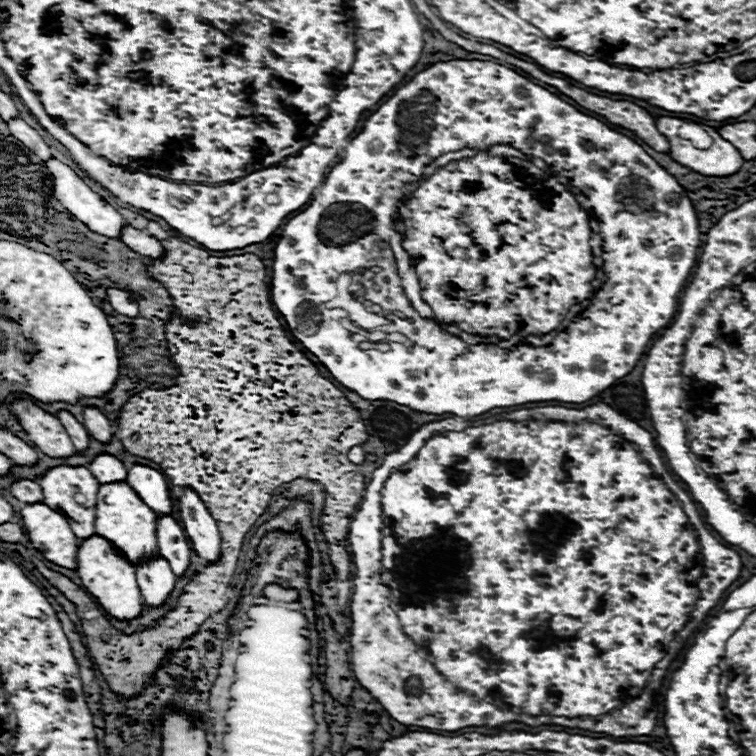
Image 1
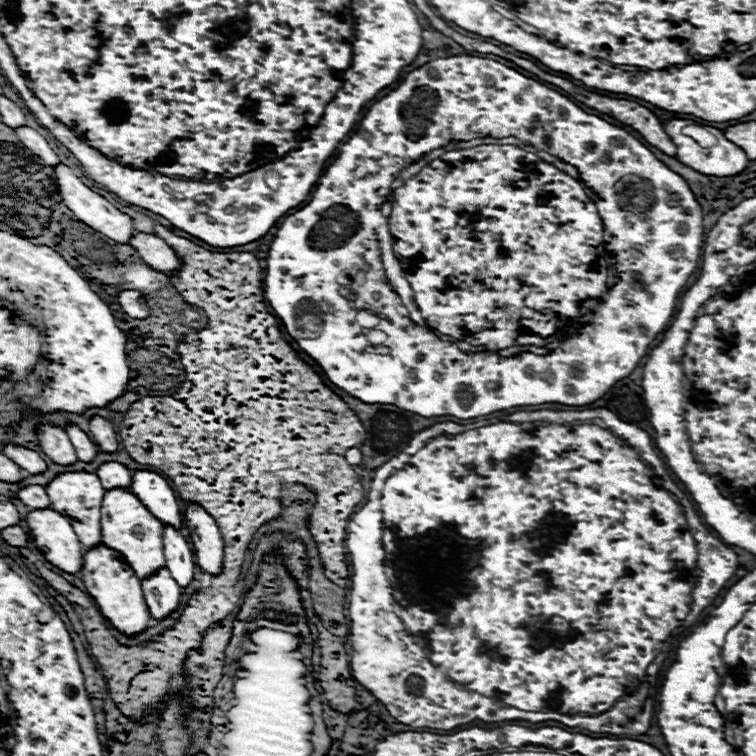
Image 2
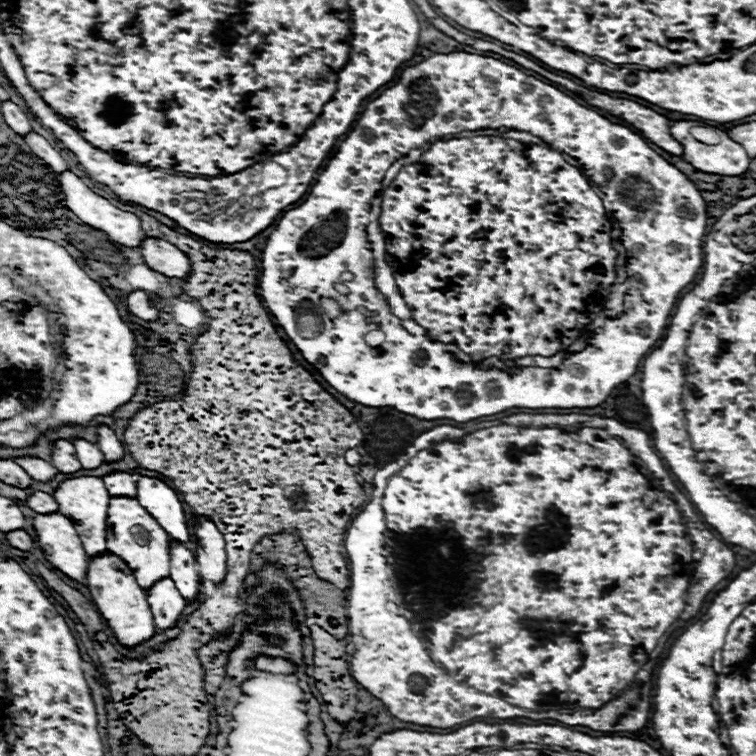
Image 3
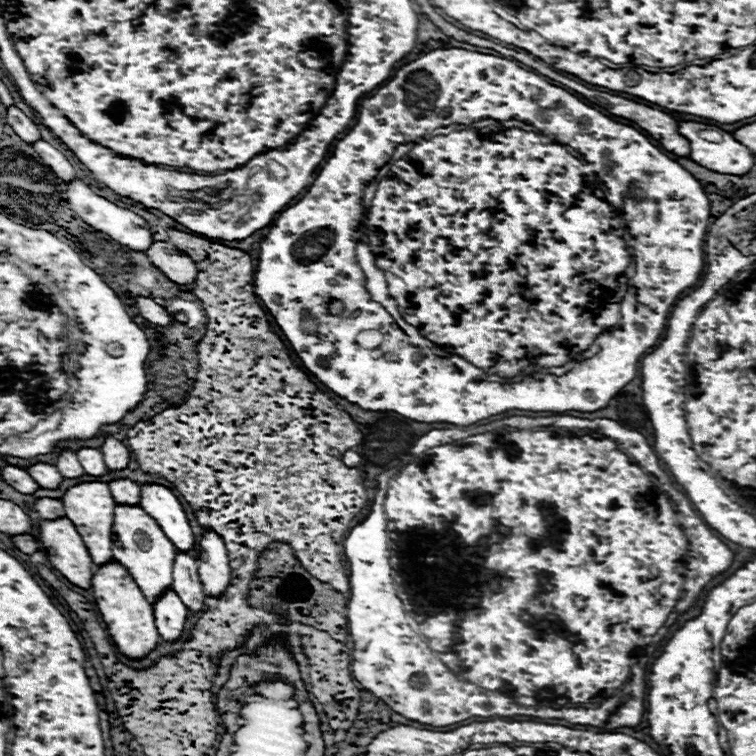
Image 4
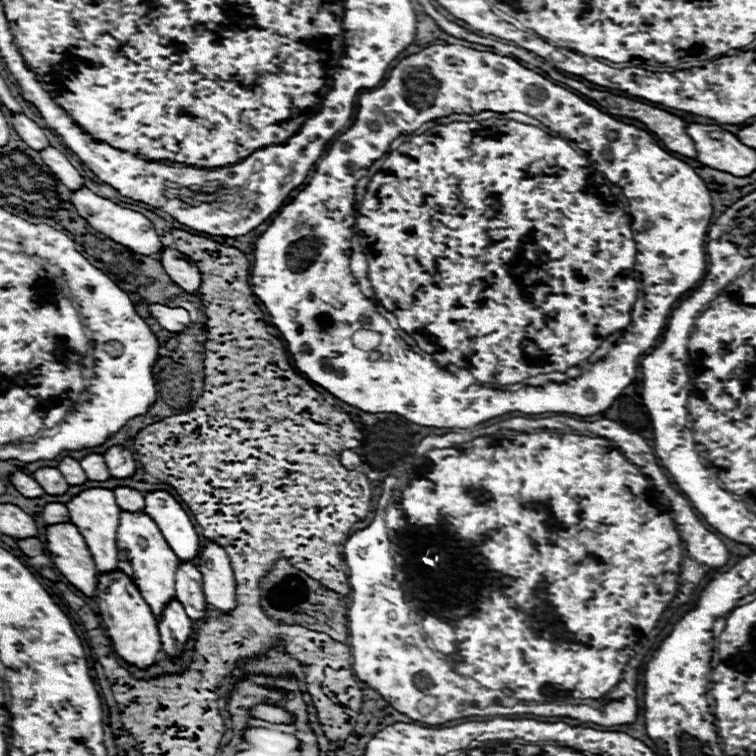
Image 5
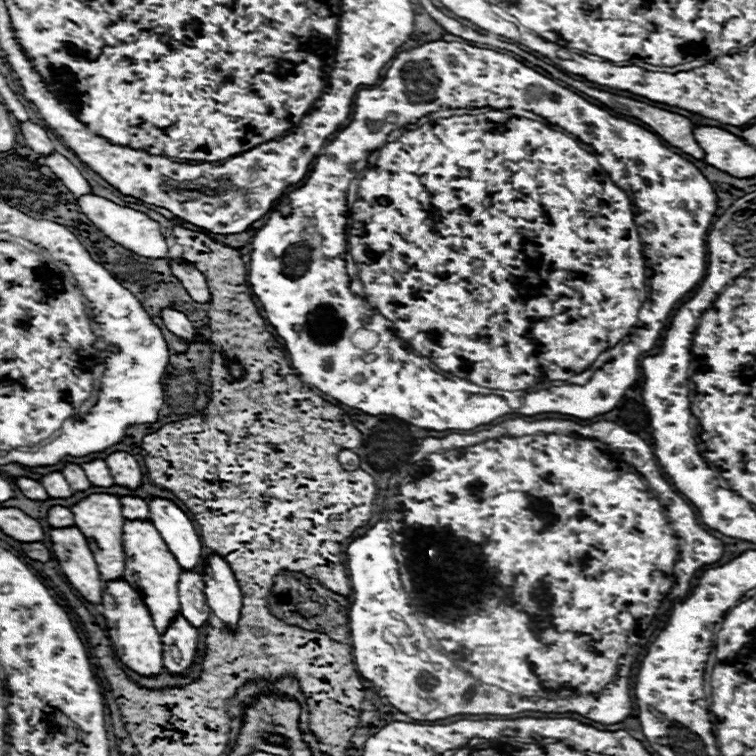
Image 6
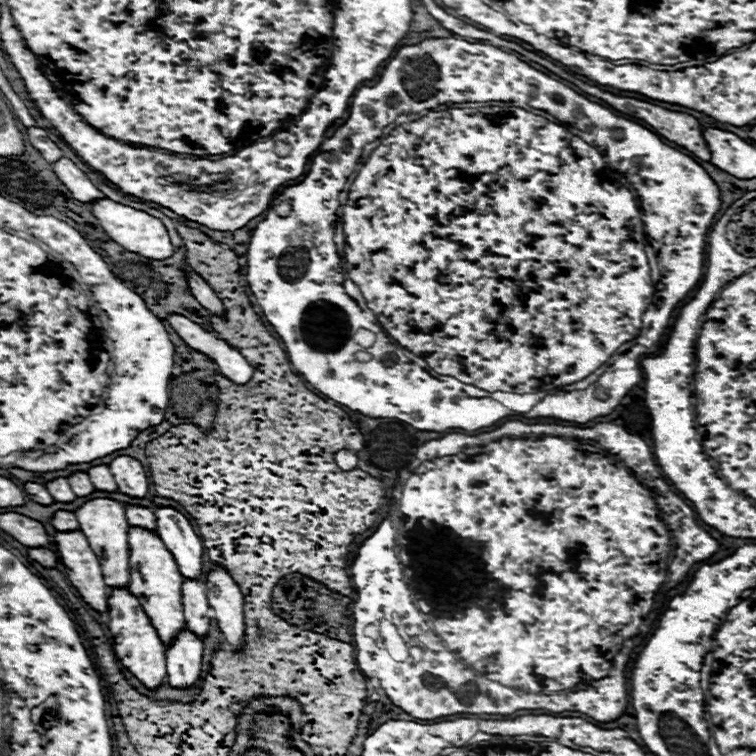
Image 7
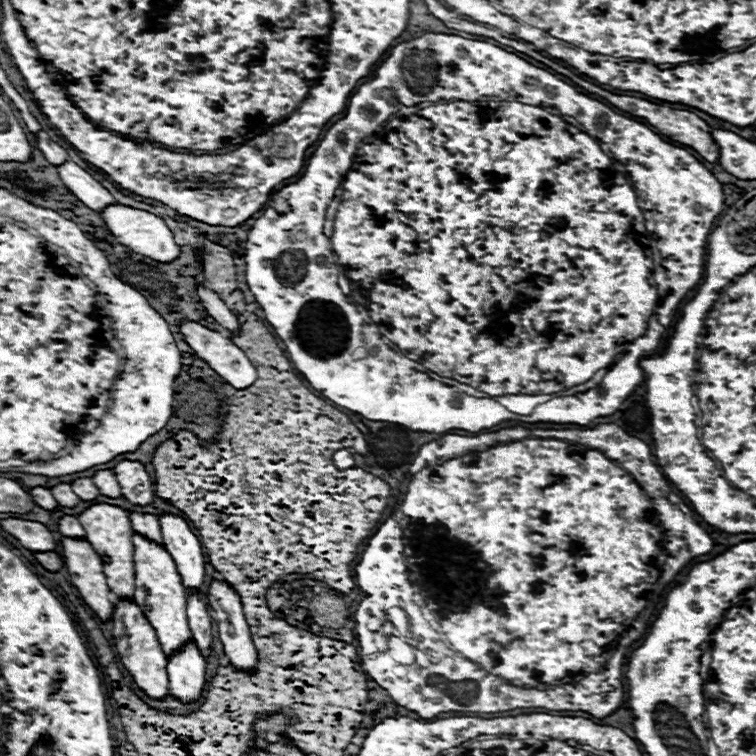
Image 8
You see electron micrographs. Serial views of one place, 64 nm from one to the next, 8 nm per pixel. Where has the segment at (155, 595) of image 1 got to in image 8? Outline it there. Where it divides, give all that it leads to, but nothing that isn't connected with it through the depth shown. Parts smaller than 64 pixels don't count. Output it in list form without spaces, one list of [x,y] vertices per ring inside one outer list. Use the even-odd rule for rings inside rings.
[[[188,642],[182,650],[170,656],[170,694],[178,696],[182,702],[198,700],[206,682],[206,662],[196,646]]]

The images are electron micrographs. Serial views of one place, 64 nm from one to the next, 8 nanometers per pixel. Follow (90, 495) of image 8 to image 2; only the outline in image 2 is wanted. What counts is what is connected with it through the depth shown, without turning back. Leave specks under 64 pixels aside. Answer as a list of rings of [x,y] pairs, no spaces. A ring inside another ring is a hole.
[[[36,424],[34,428],[34,434],[38,436],[40,440],[40,448],[42,452],[56,464],[62,464],[62,466],[68,466],[68,464],[74,464],[78,458],[76,458],[76,452],[74,452],[74,446],[66,434],[66,430],[62,430],[60,426],[56,424]]]

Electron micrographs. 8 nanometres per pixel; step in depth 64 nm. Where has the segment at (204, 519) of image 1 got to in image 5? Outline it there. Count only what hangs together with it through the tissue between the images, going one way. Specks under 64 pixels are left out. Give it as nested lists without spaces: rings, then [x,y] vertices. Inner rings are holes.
[[[204,542],[198,568],[202,572],[202,584],[208,604],[214,604],[220,612],[230,612],[236,606],[236,580],[228,554],[216,542]]]

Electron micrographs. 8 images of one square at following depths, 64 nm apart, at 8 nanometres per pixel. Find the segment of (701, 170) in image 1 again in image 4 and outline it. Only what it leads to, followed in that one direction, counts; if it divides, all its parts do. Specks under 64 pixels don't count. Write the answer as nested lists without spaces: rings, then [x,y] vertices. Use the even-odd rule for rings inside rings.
[[[682,122],[678,126],[678,134],[682,134],[690,142],[688,158],[718,174],[746,174],[746,170],[750,170],[750,166],[754,164],[754,156],[746,150],[746,146],[736,142],[730,132],[722,132],[724,140],[720,144],[706,142],[698,136],[698,130],[704,128],[710,126],[700,122]]]

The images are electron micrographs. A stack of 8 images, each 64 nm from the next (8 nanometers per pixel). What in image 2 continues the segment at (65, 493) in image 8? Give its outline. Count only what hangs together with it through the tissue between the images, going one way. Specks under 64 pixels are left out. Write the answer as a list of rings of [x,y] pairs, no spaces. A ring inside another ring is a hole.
[[[8,444],[2,448],[2,454],[6,454],[10,460],[14,460],[20,468],[28,470],[30,474],[40,474],[46,470],[46,462],[40,458],[38,452],[18,446],[18,444]]]

